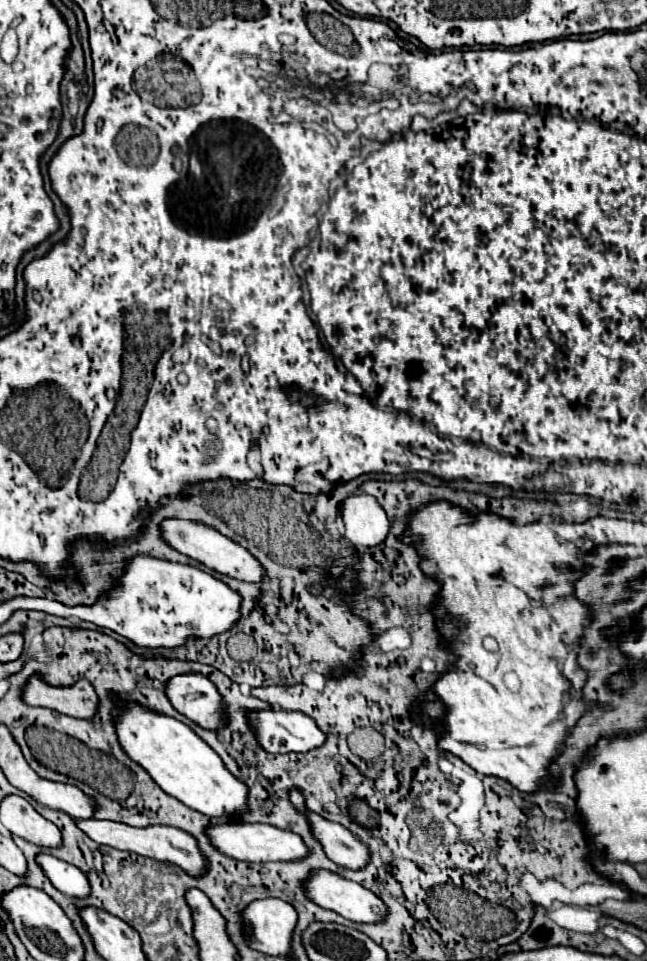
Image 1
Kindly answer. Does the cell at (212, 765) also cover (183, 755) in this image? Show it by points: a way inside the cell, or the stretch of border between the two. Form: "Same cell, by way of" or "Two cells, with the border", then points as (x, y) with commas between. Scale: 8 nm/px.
Same cell, by way of (198, 758)

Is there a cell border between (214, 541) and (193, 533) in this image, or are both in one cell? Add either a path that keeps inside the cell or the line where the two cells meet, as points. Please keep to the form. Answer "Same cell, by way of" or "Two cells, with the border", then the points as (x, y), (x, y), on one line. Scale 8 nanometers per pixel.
Same cell, by way of (204, 540)

